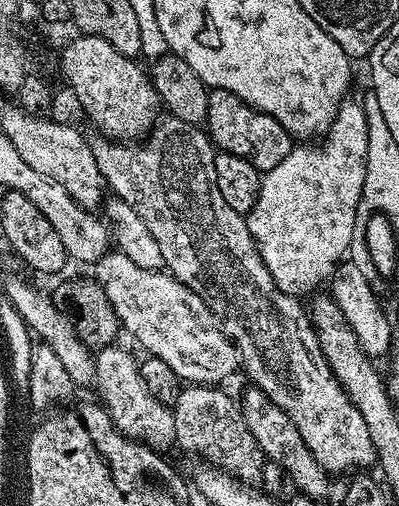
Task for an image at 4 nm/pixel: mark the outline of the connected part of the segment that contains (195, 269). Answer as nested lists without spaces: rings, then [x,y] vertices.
[[[163,117],[156,122],[151,128],[149,134],[142,141],[112,141],[106,137],[95,137],[90,140],[93,149],[93,157],[97,161],[97,167],[101,169],[103,174],[103,182],[108,188],[111,187],[118,198],[123,199],[129,205],[133,205],[133,209],[137,209],[137,213],[141,216],[141,221],[145,221],[149,233],[153,233],[157,246],[161,248],[161,257],[163,258],[163,267],[175,278],[180,279],[189,289],[193,289],[193,293],[197,293],[197,297],[201,297],[205,301],[205,305],[215,314],[219,321],[219,328],[231,338],[232,343],[239,351],[239,362],[241,364],[242,374],[247,374],[250,382],[257,389],[261,389],[261,393],[265,393],[265,397],[269,397],[269,401],[273,401],[273,405],[277,405],[277,409],[281,409],[289,417],[289,421],[293,421],[293,425],[297,425],[297,433],[301,433],[305,445],[309,445],[309,453],[313,453],[313,457],[317,457],[317,461],[328,473],[355,473],[360,469],[367,469],[375,463],[375,449],[373,440],[369,437],[369,429],[365,426],[365,420],[362,419],[361,413],[357,413],[357,405],[353,405],[353,401],[349,401],[349,397],[345,393],[345,389],[337,381],[337,377],[329,369],[329,365],[325,361],[325,357],[321,353],[321,345],[315,336],[315,328],[311,326],[311,316],[308,308],[299,304],[300,300],[294,295],[287,295],[273,281],[273,277],[269,273],[269,269],[265,265],[265,261],[261,257],[259,247],[255,244],[255,238],[251,236],[251,230],[247,227],[247,221],[244,216],[237,214],[232,207],[225,202],[225,197],[221,197],[221,189],[217,189],[217,173],[215,172],[216,148],[213,146],[206,130],[202,126],[194,123],[186,123],[180,119]]]

